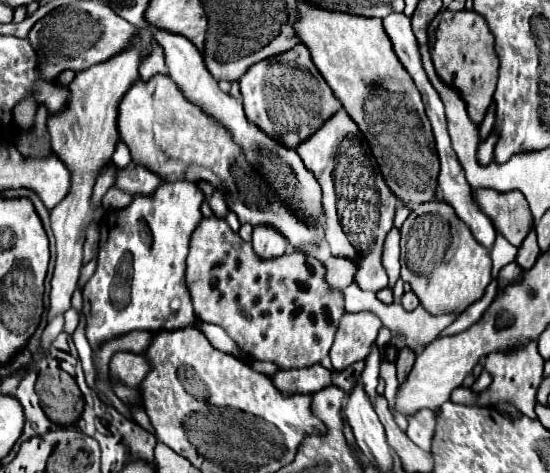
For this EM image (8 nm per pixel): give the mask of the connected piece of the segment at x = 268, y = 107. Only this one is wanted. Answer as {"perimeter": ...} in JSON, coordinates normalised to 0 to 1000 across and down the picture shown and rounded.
{"perimeter":[[[555,93],[536,97],[529,110],[478,127],[456,140],[435,169],[442,199],[442,233],[456,262],[478,275],[485,288],[511,296],[522,313],[540,313],[565,283],[573,283],[591,254],[620,233],[616,211],[573,144]]]}

